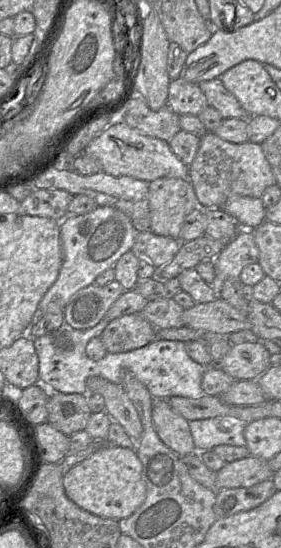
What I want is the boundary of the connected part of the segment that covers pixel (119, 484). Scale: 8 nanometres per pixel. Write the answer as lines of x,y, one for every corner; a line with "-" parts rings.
105,444
90,457
66,469
63,486
68,498
82,509
102,518
121,520
130,517
146,498
146,484
142,473
142,463
135,448
125,448

